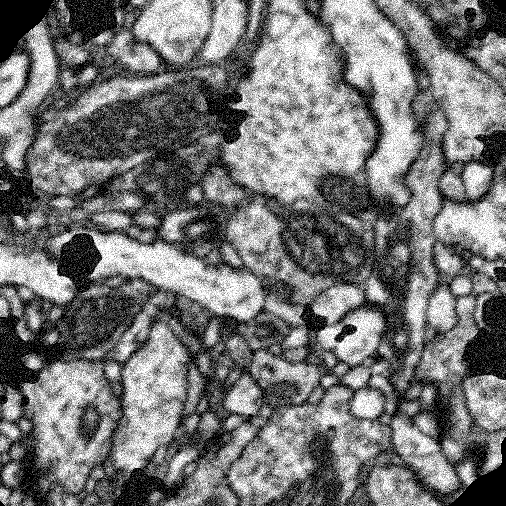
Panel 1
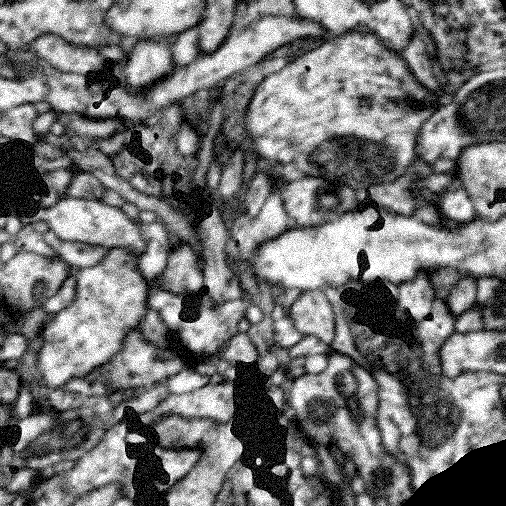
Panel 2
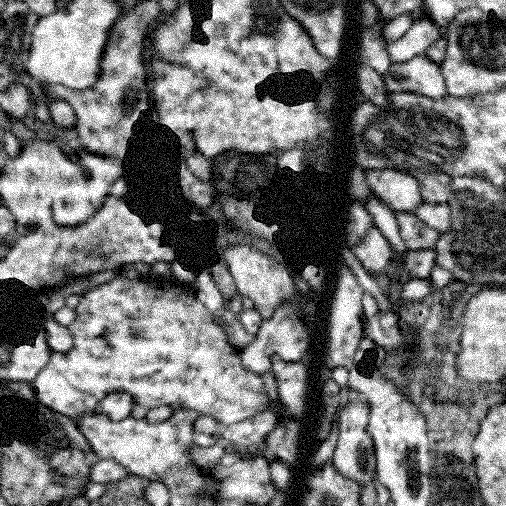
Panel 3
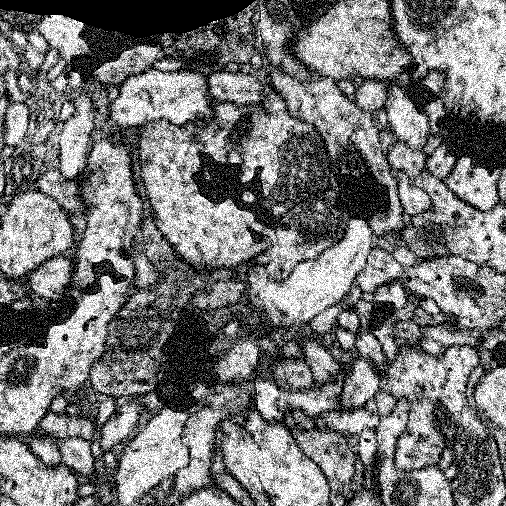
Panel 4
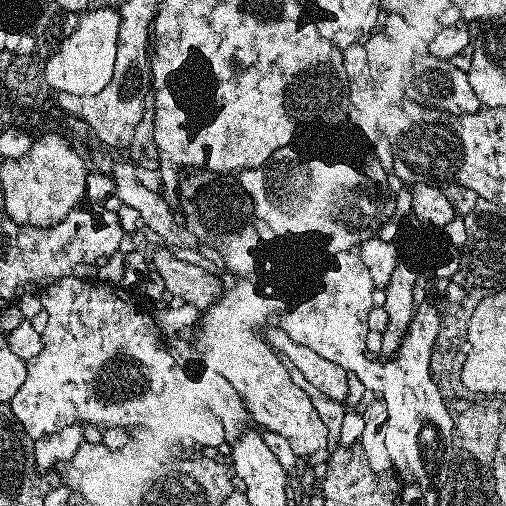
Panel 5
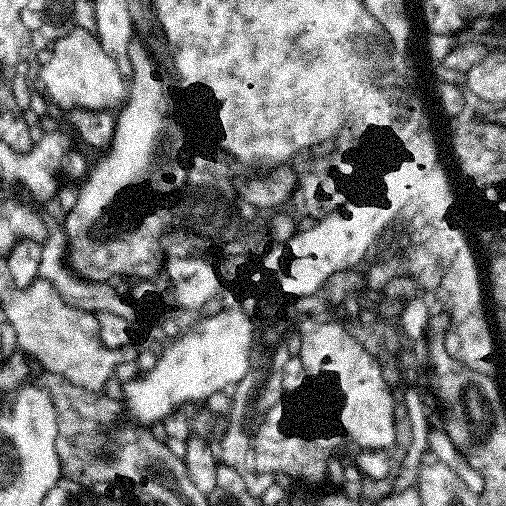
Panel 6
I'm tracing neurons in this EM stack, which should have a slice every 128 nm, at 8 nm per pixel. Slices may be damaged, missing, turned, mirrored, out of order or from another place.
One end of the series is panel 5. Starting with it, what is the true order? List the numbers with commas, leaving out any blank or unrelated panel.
5, 3, 2, 4, 6, 1

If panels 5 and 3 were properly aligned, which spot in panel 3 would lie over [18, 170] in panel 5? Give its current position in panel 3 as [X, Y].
[27, 195]

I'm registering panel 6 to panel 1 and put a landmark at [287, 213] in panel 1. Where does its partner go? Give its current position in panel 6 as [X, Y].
[328, 145]

